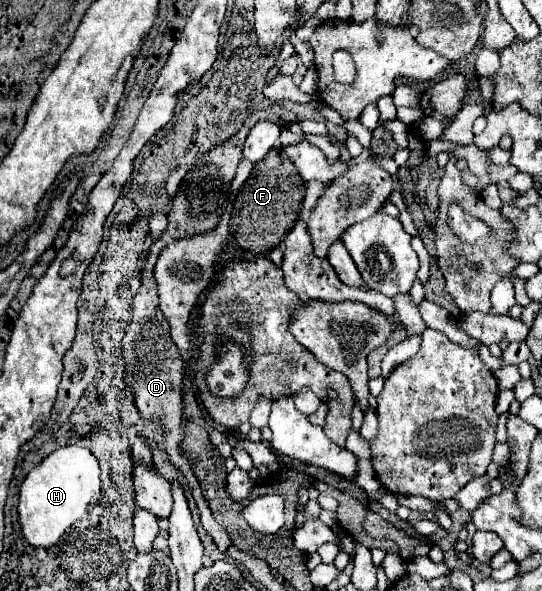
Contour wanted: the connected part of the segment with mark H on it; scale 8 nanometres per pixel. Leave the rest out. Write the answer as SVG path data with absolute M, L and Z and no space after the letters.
M66 445L38 463L20 487L20 527L26 541L34 547L54 545L71 527L88 513L88 501L100 499L100 467L90 449Z

